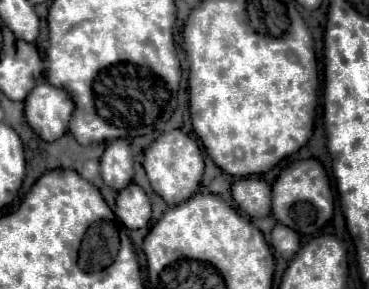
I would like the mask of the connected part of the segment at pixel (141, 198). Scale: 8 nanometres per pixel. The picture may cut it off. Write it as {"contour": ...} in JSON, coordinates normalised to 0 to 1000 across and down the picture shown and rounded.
{"contour":[[[350,637],[317,671],[312,740],[350,789],[388,789],[409,754],[409,699],[382,644]]]}

